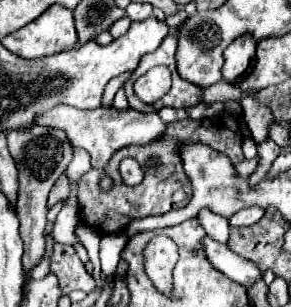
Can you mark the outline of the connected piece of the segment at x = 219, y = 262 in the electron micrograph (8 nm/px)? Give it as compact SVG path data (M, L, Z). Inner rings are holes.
M209 236L203 238L203 252L213 268L217 268L225 276L229 276L231 280L235 280L247 288L261 276L261 270L255 264L251 264L249 260L243 260L239 254L229 250L227 244L215 242Z

